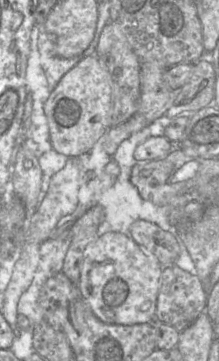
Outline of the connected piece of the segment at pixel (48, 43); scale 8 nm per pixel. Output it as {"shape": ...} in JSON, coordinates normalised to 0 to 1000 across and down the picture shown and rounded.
{"shape":[[[192,69],[164,86],[169,133],[183,147],[187,183],[205,199],[219,235],[237,249],[274,219],[333,188],[365,166],[374,152],[329,161],[283,161],[251,150],[237,100],[205,89]]]}

